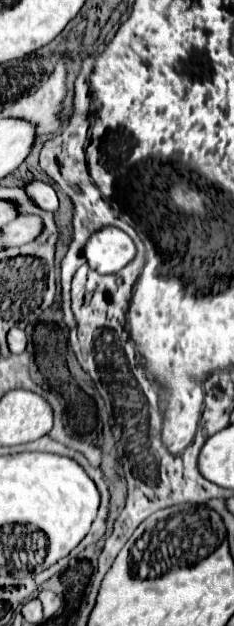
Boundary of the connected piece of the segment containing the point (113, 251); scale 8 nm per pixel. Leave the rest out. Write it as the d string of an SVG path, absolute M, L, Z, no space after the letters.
M105 227L97 231L85 247L89 267L101 275L113 275L115 271L121 271L127 267L127 263L131 263L131 259L135 259L135 255L137 247L133 239L117 227Z

